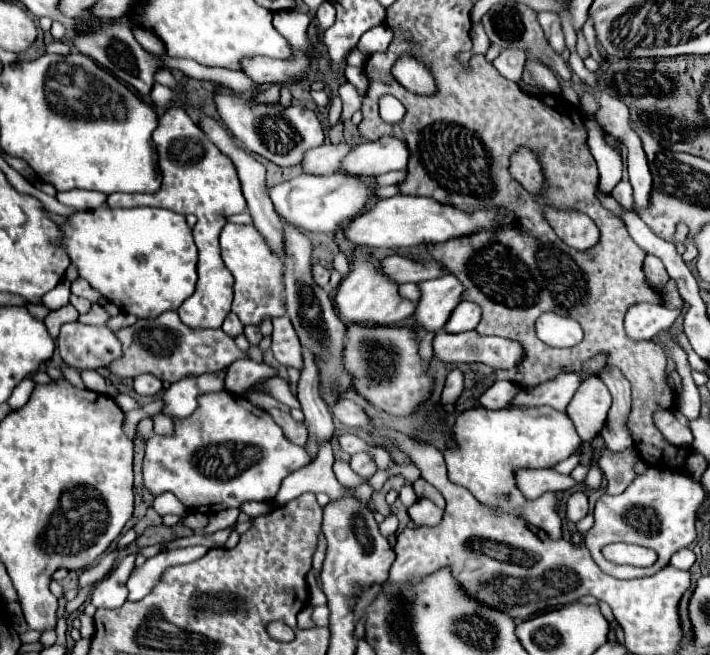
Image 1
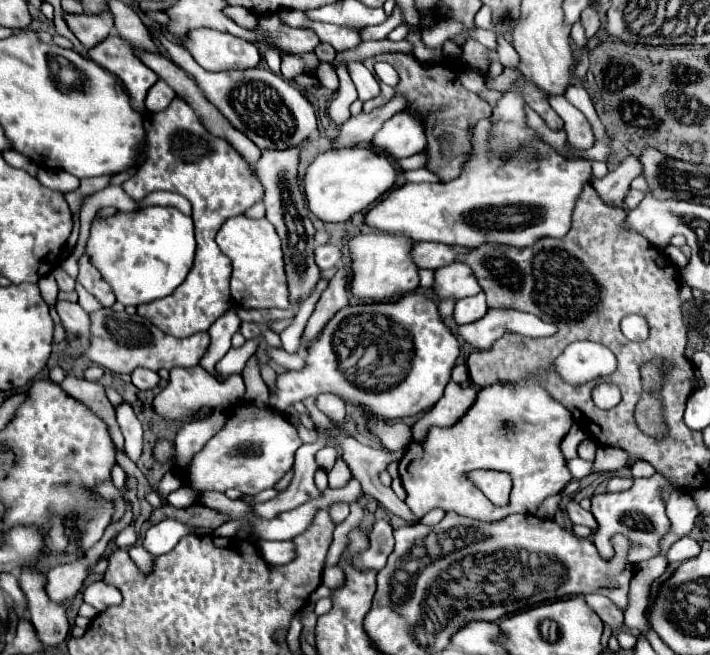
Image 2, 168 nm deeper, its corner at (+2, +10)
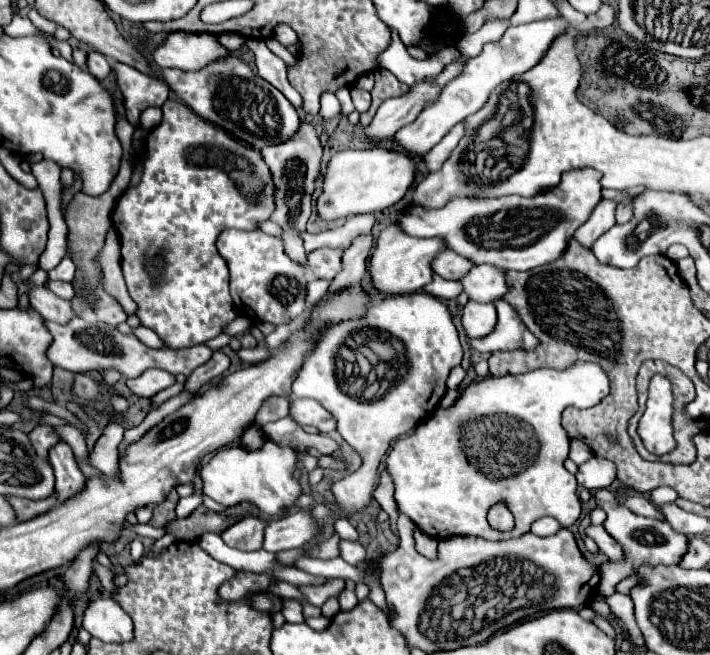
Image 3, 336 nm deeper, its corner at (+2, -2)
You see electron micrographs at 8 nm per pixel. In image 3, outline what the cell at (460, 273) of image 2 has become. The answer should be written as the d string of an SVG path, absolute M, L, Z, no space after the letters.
M490 264L474 266L460 282L464 284L464 292L470 296L470 300L478 302L496 302L508 292L506 272Z

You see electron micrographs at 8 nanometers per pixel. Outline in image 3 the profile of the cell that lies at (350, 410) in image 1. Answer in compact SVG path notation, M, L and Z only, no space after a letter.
M292 398L290 400L290 418L300 426L316 426L320 432L336 430L336 420L330 412L312 398Z

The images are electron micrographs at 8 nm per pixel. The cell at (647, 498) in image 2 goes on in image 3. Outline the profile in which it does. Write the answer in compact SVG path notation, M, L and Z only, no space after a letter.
M598 490L596 492L596 504L608 514L608 518L604 522L606 532L614 540L618 540L630 556L628 564L612 564L612 590L600 590L604 596L614 594L614 586L620 580L628 578L632 574L632 570L636 566L640 566L642 562L648 562L648 564L654 564L654 566L658 566L658 564L676 564L684 556L684 552L688 548L688 538L684 534L678 534L676 530L672 530L672 526L668 522L660 522L660 520L654 520L654 518L644 518L644 516L634 514L610 490Z

